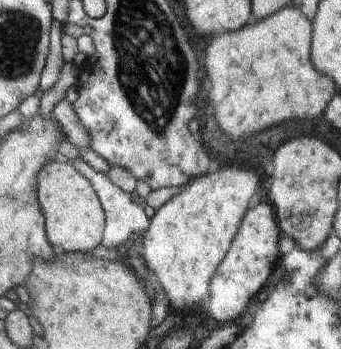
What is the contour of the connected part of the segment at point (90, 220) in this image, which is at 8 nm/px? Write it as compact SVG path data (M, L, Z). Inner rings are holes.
M69 161L51 162L41 172L40 199L48 219L49 240L59 252L87 252L103 238L105 214L89 180Z

